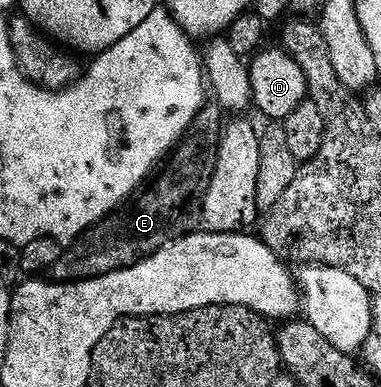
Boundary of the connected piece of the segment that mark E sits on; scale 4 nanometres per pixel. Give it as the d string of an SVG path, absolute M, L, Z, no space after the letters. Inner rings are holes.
M218 105L204 106L166 162L118 210L74 240L51 267L50 278L57 283L80 283L82 279L96 279L132 267L149 258L166 243L192 234L203 205L203 195L209 189L215 172L224 126L223 108Z

